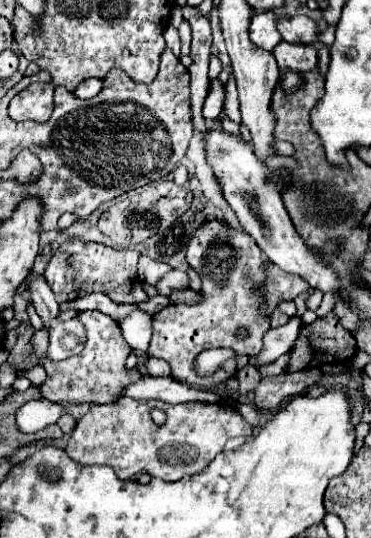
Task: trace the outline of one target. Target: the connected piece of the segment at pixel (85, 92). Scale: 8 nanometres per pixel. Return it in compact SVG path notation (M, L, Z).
M90 78L74 90L74 96L76 98L92 98L94 94L98 94L98 90L102 90L102 80L100 78Z

